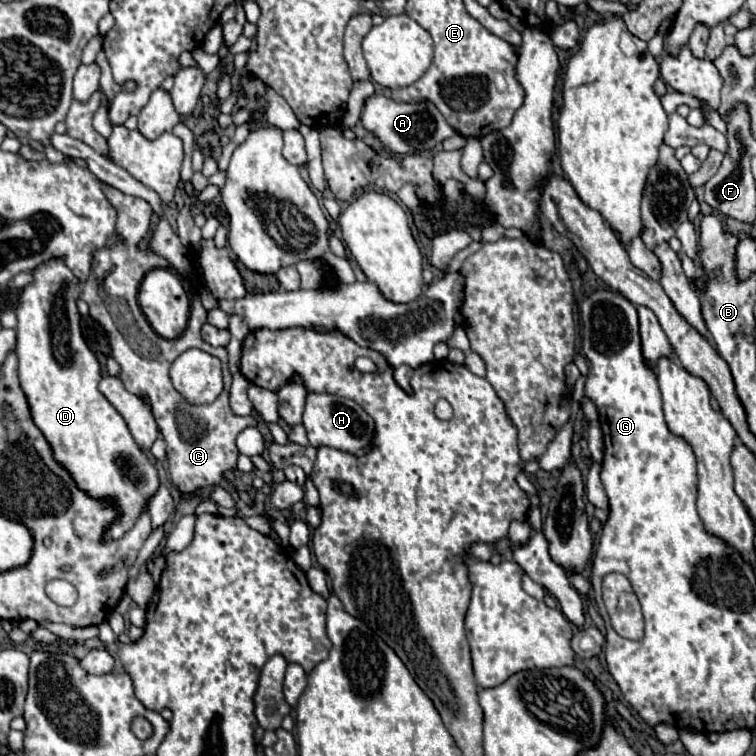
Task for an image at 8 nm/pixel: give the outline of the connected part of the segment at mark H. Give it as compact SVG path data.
M307 392L305 410L303 410L303 426L307 430L309 444L315 448L331 446L351 454L363 454L365 450L369 450L371 438L373 438L373 420L369 418L369 414L361 406L357 406L353 400L341 398L329 392Z

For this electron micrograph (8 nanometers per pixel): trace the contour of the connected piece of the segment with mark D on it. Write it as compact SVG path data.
M51 258L43 262L31 274L33 274L33 282L21 290L19 302L15 306L15 314L19 320L15 352L19 358L21 388L27 396L31 416L37 428L43 432L43 436L53 448L55 460L69 470L77 486L85 490L89 496L113 498L115 504L119 506L121 510L119 520L115 520L109 532L103 536L105 540L115 540L115 538L121 538L133 526L143 506L159 488L157 470L149 464L147 456L135 444L123 416L99 392L99 380L101 380L99 360L85 344L83 334L81 334L81 324L79 324L81 314L77 310L77 300L81 300L81 282L65 266L65 262L61 262L61 258Z

